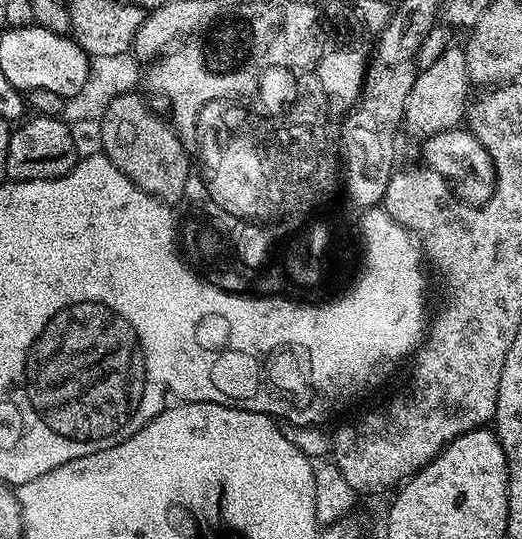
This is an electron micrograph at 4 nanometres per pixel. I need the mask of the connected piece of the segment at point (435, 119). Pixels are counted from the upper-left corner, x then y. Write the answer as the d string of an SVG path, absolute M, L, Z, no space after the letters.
M447 47L430 66L419 72L416 83L412 83L412 95L408 95L406 100L405 128L410 128L414 133L422 133L423 138L459 128L472 97L470 89L472 90L472 82L468 75L465 48Z

